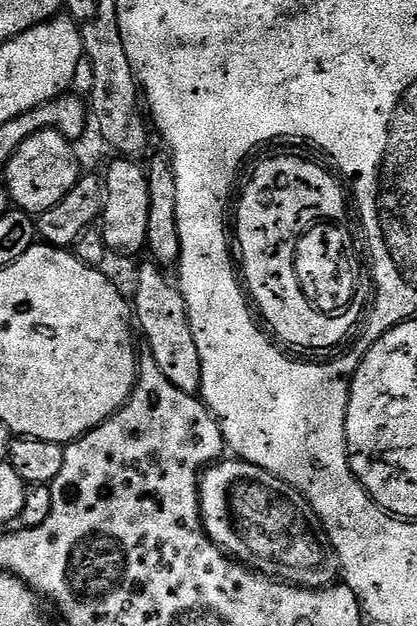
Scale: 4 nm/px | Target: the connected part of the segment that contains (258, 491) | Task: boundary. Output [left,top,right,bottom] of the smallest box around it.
[198,458,340,588]

